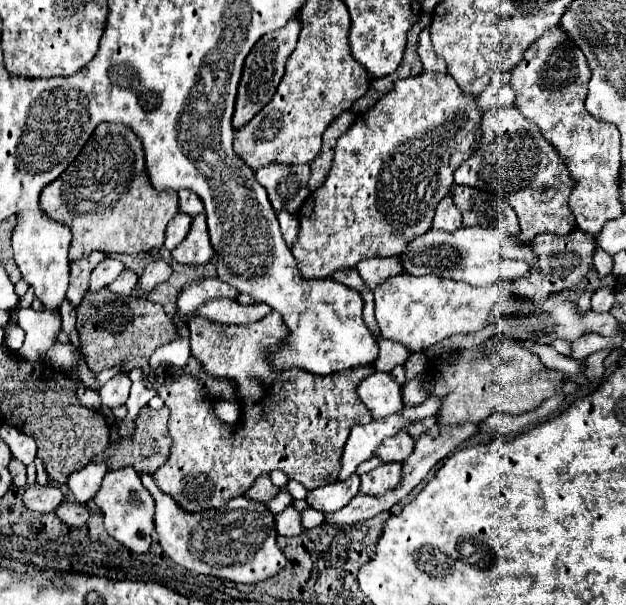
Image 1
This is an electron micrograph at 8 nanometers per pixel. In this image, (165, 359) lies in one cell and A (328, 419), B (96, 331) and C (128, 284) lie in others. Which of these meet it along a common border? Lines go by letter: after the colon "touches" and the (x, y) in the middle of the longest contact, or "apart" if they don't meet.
A: touches (189, 340)
B: touches (162, 345)
C: apart

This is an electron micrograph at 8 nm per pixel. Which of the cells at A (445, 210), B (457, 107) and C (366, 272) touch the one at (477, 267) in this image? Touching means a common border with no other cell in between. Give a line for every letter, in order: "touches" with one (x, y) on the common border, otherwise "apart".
A: touches (446, 231)
B: touches (412, 239)
C: touches (401, 263)

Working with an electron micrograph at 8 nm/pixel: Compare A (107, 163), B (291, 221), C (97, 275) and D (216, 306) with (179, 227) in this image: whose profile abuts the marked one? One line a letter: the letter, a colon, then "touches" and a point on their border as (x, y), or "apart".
A: touches (166, 228)
B: apart
C: apart
D: apart

